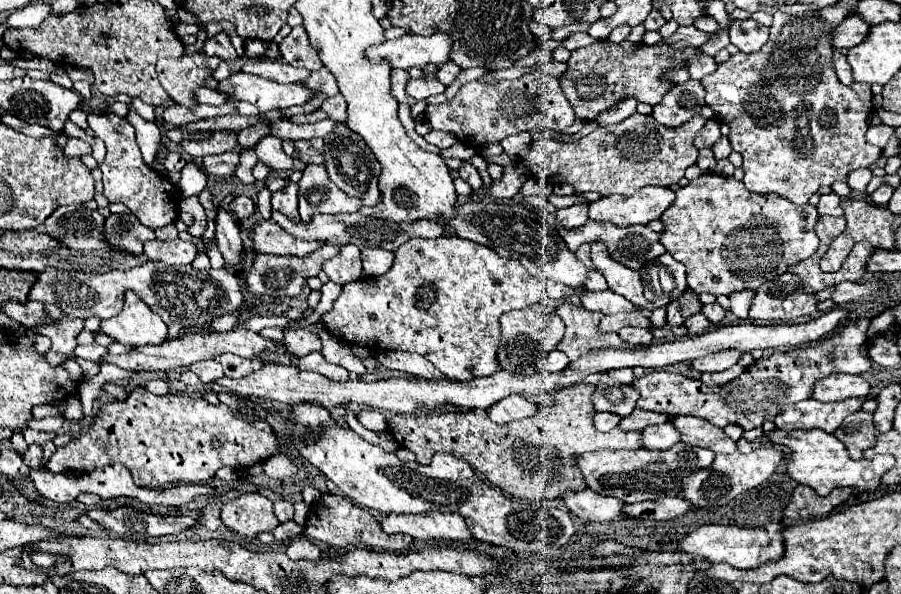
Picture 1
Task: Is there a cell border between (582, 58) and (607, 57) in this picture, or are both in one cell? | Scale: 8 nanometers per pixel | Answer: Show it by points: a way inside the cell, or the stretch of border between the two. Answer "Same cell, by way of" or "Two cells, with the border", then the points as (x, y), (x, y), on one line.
Same cell, by way of (594, 51)

